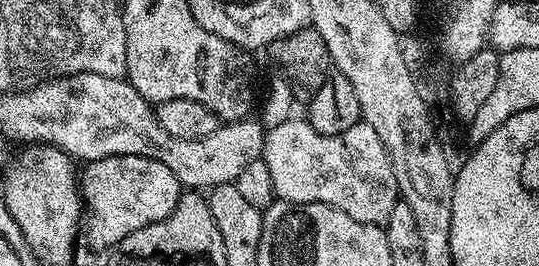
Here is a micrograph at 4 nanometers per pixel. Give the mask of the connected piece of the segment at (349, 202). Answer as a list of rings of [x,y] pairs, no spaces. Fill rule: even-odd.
[[[306,118],[286,119],[264,134],[261,162],[269,165],[273,189],[282,202],[324,203],[333,209],[341,209],[341,213],[349,213],[353,221],[385,225],[389,221],[389,213],[393,213],[393,205],[401,199],[397,177],[393,173],[385,145],[381,145],[381,137],[373,133],[370,125],[362,121],[353,125],[353,129],[345,129],[345,133],[322,135],[311,127]]]

